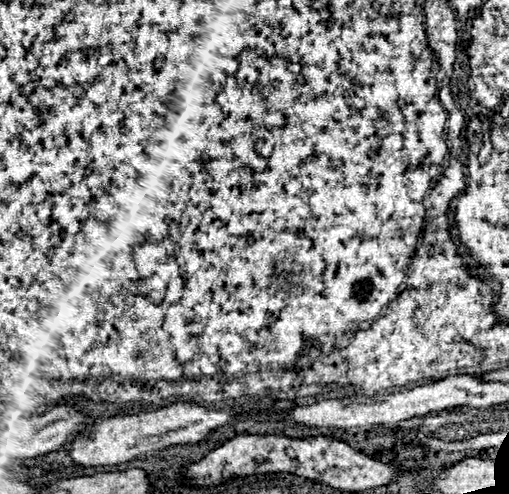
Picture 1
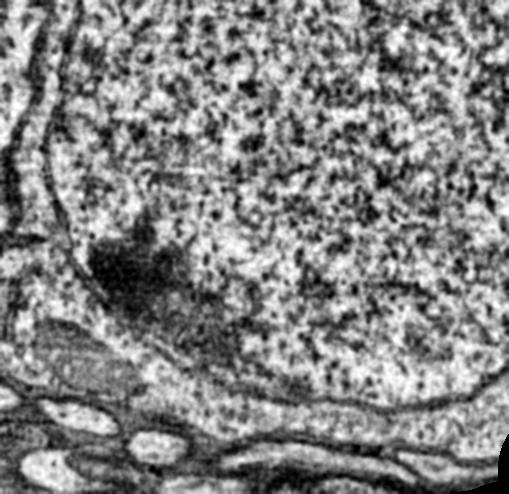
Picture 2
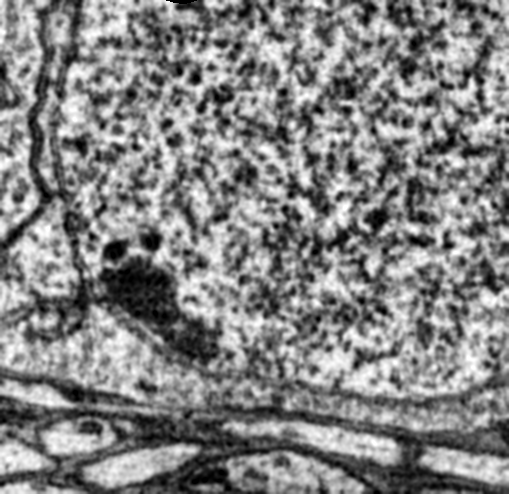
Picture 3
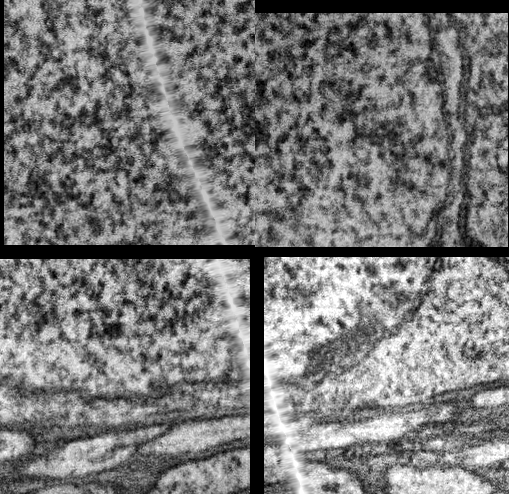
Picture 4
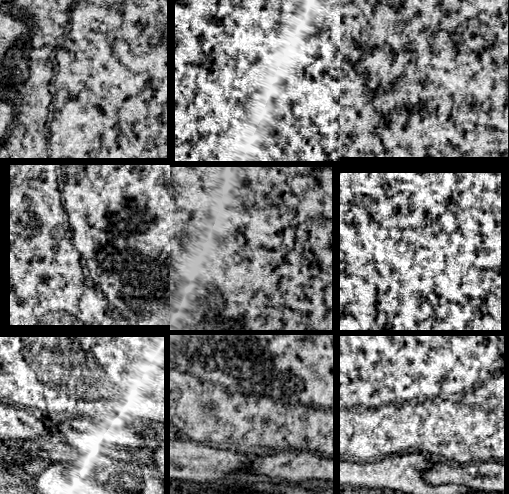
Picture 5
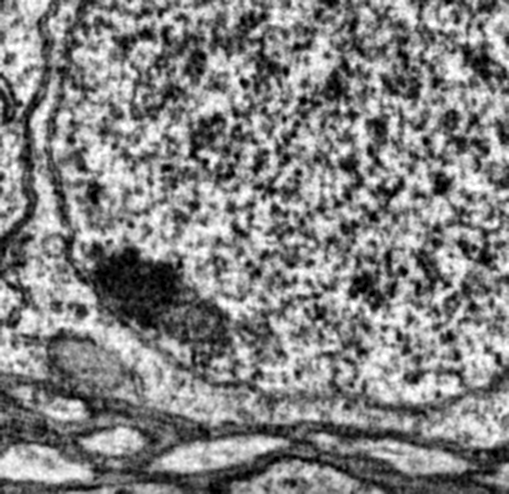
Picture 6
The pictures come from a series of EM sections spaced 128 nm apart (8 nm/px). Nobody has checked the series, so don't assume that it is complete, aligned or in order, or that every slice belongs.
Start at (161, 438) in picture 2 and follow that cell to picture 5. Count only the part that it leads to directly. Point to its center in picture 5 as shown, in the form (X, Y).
(179, 460)

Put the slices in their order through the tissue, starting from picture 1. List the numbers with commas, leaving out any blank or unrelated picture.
1, 4, 3, 6, 2, 5

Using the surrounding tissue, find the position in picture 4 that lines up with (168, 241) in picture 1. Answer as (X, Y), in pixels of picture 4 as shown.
(174, 228)

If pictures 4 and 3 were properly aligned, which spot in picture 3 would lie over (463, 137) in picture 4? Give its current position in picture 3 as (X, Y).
(45, 119)

